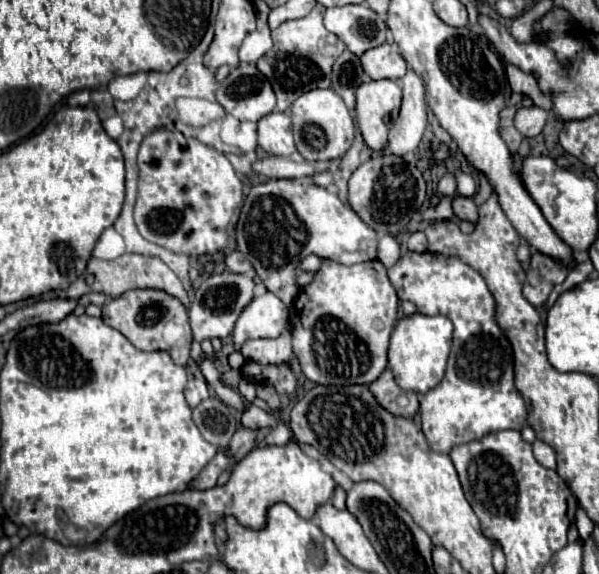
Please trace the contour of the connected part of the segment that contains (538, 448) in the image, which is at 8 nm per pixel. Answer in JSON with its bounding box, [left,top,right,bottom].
[533,440,557,470]

